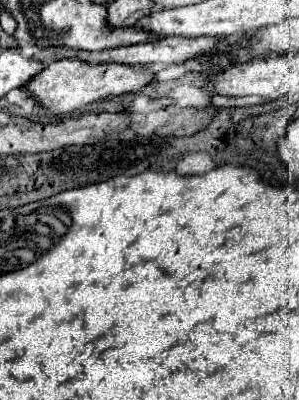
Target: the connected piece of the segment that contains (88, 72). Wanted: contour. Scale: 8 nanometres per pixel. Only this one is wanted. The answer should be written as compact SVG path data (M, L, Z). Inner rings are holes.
M73 57L73 59L59 59L47 65L25 87L35 95L37 103L43 105L45 109L53 113L69 113L89 103L95 103L99 99L125 95L125 93L137 93L151 81L153 81L153 73L149 69L135 71L131 65L123 65L123 63L85 63Z

